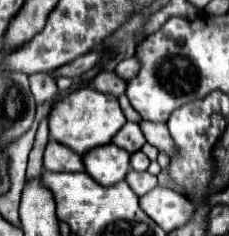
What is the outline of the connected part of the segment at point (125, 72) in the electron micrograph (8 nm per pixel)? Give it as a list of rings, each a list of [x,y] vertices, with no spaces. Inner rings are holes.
[[[130,57],[130,59],[120,61],[118,67],[116,67],[116,73],[118,73],[124,81],[130,81],[138,71],[140,71],[140,61],[138,61],[136,57]]]

